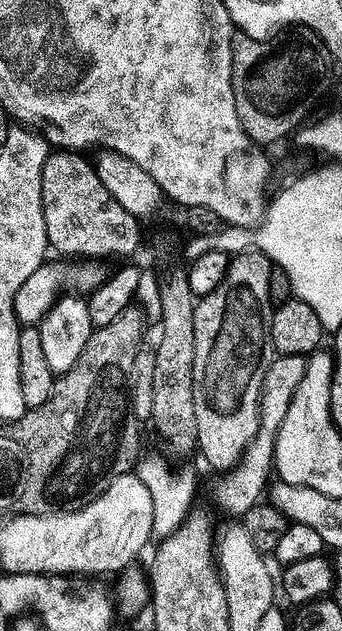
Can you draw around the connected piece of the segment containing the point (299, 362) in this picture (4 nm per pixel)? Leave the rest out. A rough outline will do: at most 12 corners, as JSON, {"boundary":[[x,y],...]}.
{"boundary":[[276,355],[257,438],[215,488],[243,518],[272,483],[274,449],[308,357]]}

